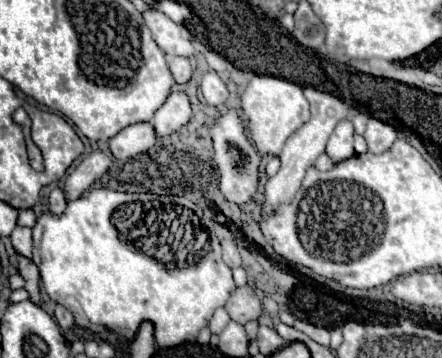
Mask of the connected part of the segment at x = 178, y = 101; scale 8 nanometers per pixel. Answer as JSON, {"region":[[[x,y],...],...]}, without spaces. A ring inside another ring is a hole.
{"region":[[[184,90],[170,92],[168,100],[156,110],[152,118],[152,126],[156,128],[158,136],[170,136],[172,132],[178,132],[182,126],[188,124],[192,116],[190,100]]]}

